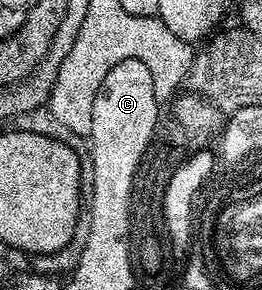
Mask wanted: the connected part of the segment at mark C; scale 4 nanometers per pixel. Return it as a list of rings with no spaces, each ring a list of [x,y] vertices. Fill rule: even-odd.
[[[121,60],[101,80],[97,96],[93,100],[93,132],[89,139],[91,145],[91,174],[96,172],[115,172],[115,170],[133,170],[143,142],[151,132],[151,123],[155,119],[155,101],[151,98],[153,76],[145,62],[141,60]]]

